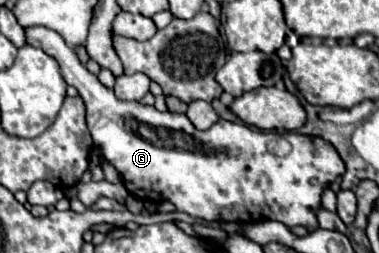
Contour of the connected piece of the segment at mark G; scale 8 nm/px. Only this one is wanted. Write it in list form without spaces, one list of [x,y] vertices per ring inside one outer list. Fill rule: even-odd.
[[[42,26],[26,28],[26,40],[30,46],[42,48],[52,56],[66,84],[80,92],[94,146],[120,172],[132,196],[154,204],[156,200],[168,200],[178,212],[206,222],[248,224],[254,220],[276,220],[288,228],[304,226],[308,232],[318,228],[316,214],[322,192],[346,170],[332,144],[298,132],[260,132],[228,120],[218,120],[204,132],[196,130],[186,114],[158,112],[154,106],[118,100],[114,90],[90,74],[76,52],[54,30]],[[274,138],[286,140],[290,152],[282,156],[274,154],[270,148]]]

